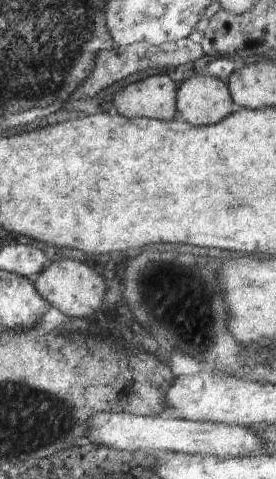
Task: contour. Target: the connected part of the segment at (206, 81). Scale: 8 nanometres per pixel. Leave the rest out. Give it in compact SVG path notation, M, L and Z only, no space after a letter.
M192 76L176 90L178 117L192 125L214 125L232 113L227 83L214 76Z

